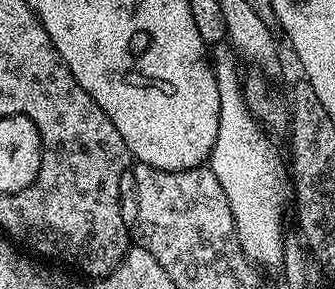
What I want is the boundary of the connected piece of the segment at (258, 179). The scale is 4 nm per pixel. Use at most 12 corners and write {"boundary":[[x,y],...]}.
{"boundary":[[213,45],[220,130],[208,167],[238,240],[282,262],[288,168],[246,105],[236,52]]}

